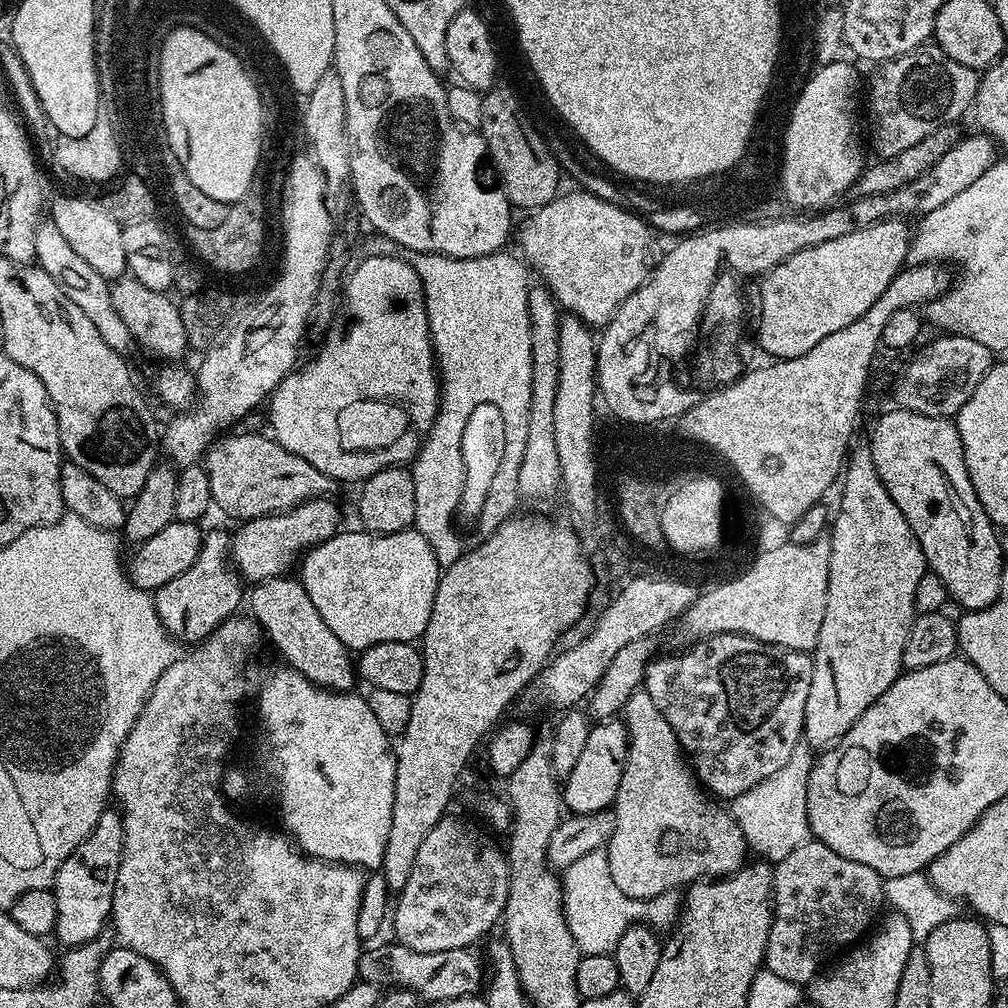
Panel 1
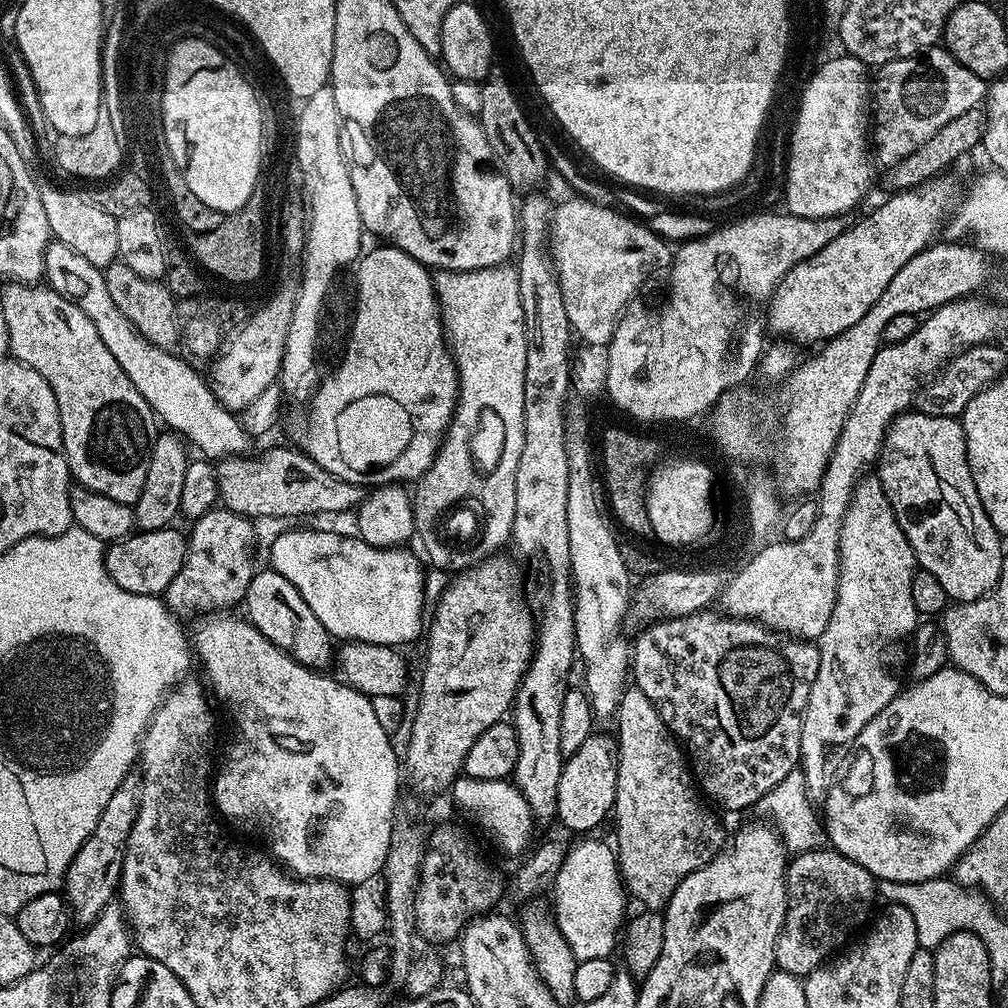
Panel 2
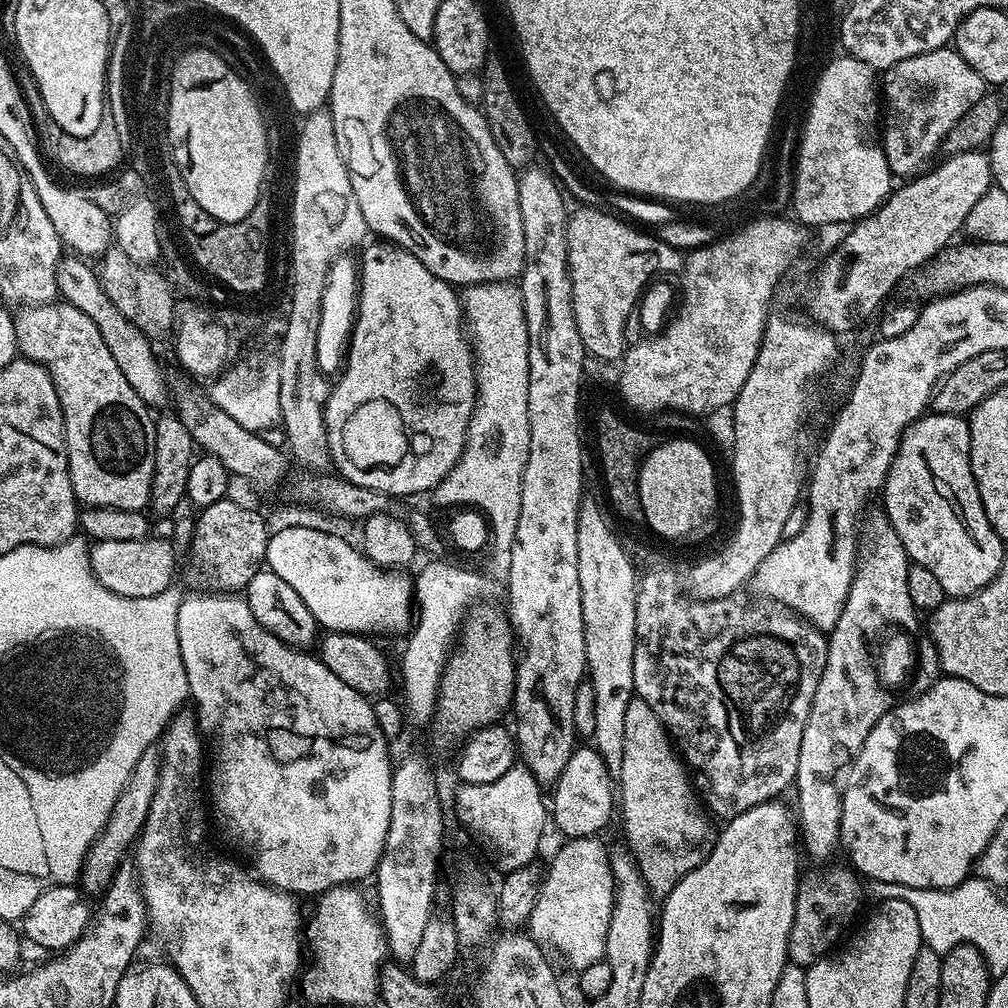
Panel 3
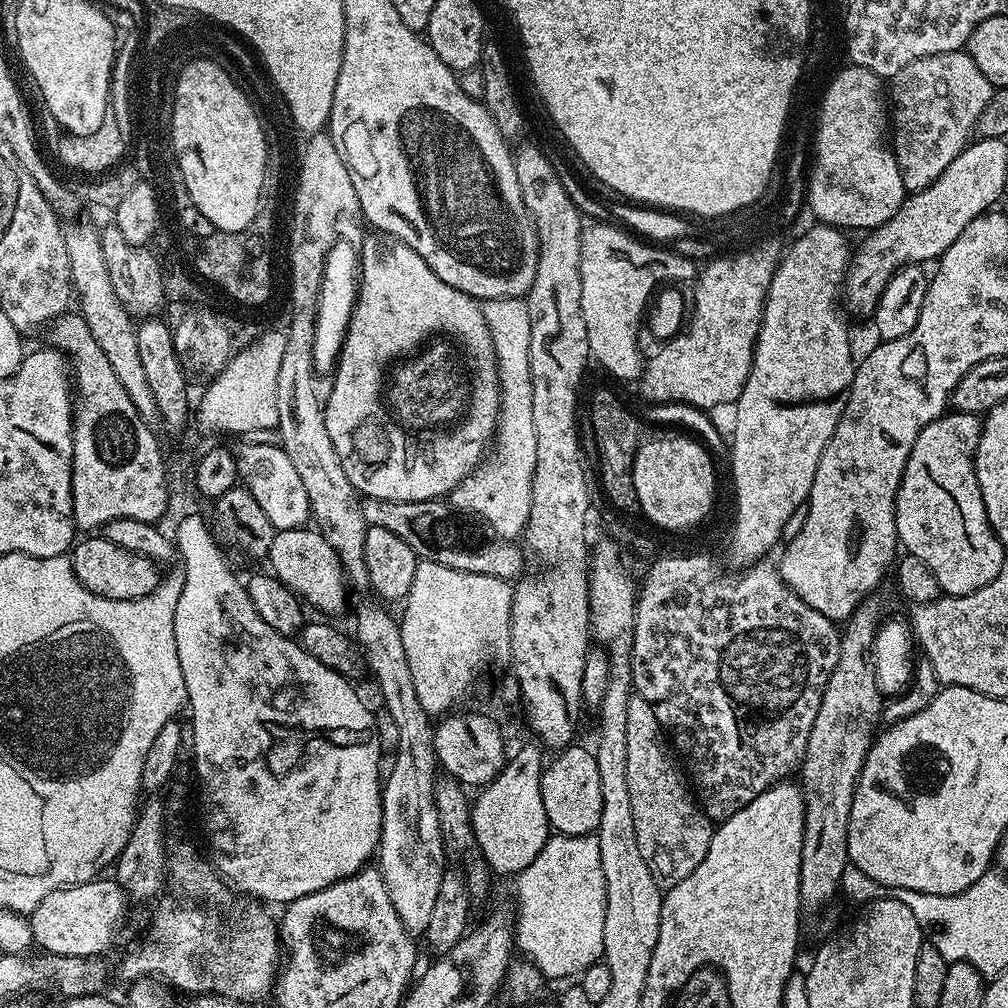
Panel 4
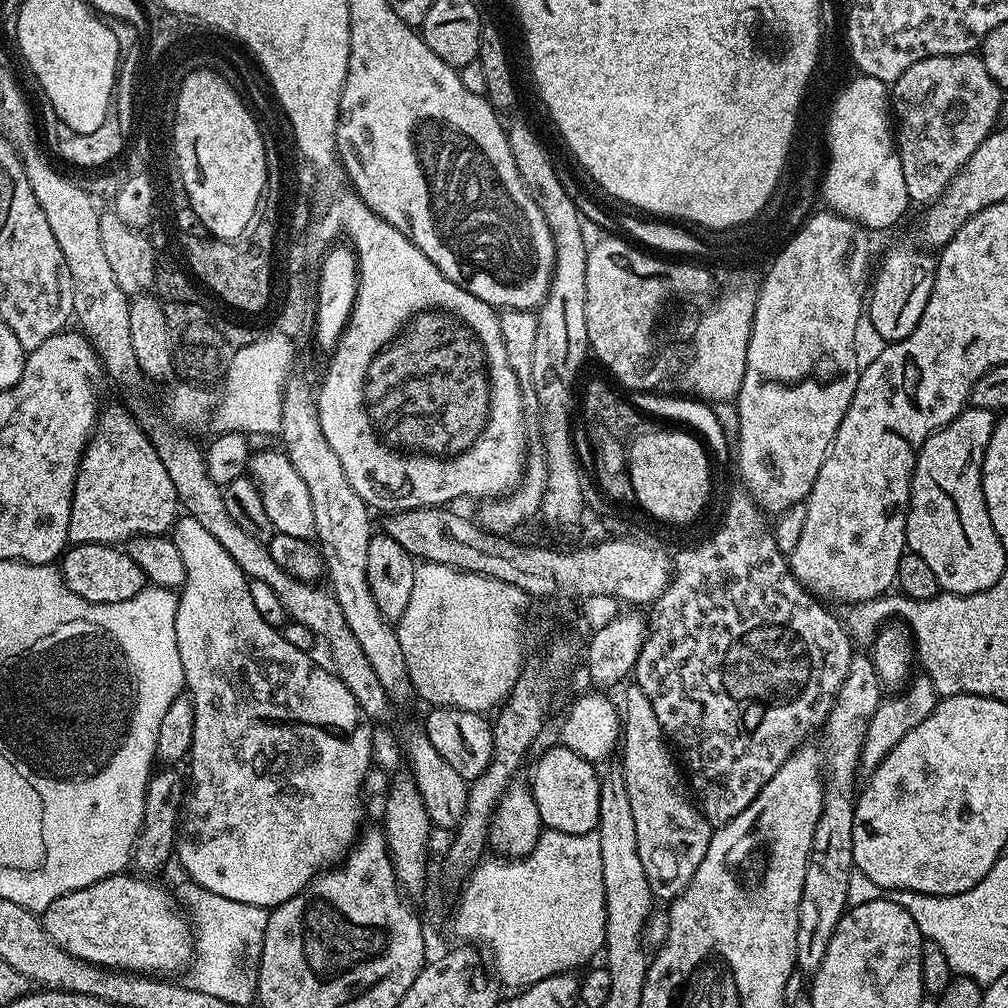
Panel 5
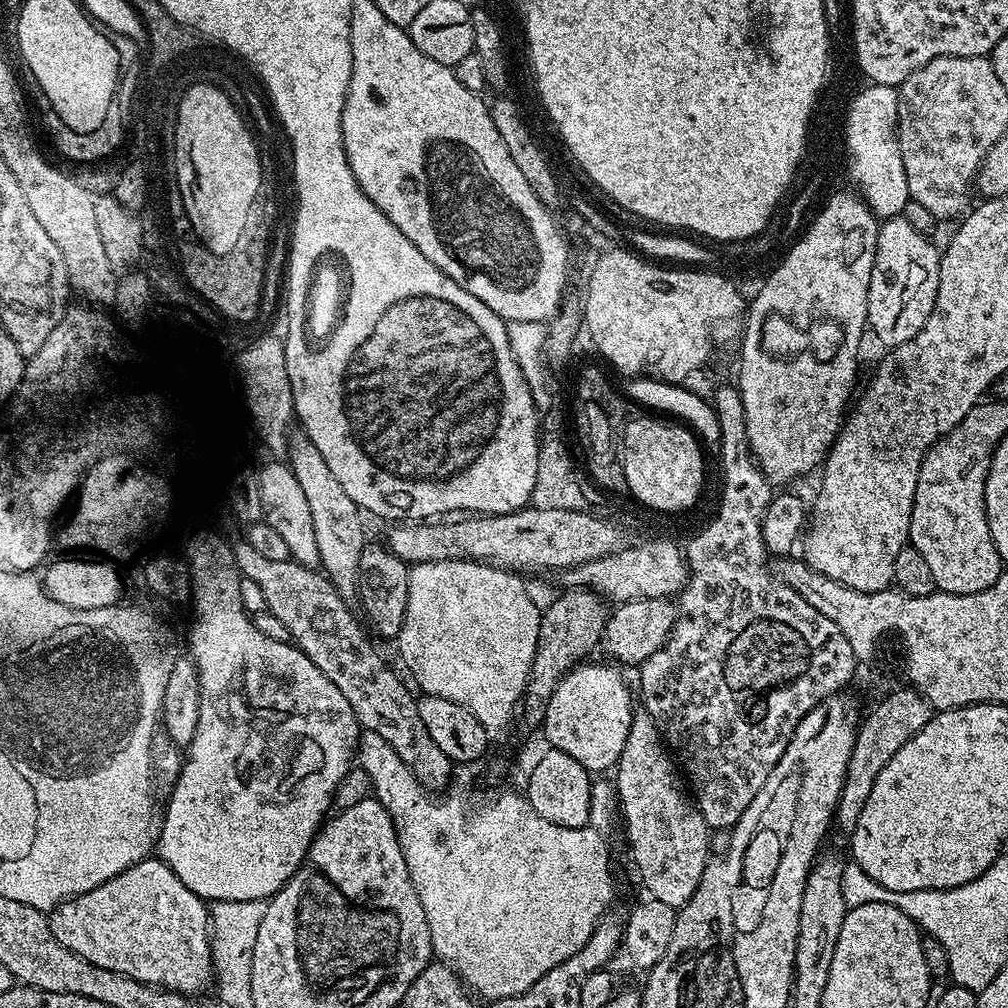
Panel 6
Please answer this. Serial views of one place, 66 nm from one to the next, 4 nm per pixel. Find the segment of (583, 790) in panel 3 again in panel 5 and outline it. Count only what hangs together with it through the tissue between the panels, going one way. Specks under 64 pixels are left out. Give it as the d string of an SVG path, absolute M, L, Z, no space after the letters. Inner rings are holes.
M563 746L547 748L535 757L530 789L545 829L562 834L595 832L598 826L598 794L601 773L593 761Z

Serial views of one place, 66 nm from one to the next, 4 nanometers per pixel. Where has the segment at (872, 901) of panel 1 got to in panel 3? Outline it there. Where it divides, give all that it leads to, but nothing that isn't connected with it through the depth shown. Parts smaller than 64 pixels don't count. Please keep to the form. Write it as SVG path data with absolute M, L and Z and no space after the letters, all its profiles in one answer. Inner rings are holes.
M832 868L829 872L812 870L816 872L810 873L809 876L808 873L801 875L796 885L794 918L788 939L788 958L793 965L807 966L819 960L821 956L827 956L849 931L848 923L855 918L856 911L860 908L861 881L845 868Z

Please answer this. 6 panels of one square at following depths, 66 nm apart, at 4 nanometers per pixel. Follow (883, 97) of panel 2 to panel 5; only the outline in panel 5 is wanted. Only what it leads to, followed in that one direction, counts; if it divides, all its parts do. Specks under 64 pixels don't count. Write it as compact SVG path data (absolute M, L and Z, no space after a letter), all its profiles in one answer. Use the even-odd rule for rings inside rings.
M967 52L961 56L931 56L922 62L914 62L914 66L910 66L910 70L906 70L906 74L902 74L891 85L890 99L894 113L896 148L900 152L900 161L902 162L902 178L906 178L906 194L913 205L927 206L944 193L949 182L964 169L965 164L974 154L974 150L978 150L978 146L982 146L984 139L997 127L1000 119L1002 89L994 82L994 78L990 78L990 74L984 63L980 61L979 55Z

